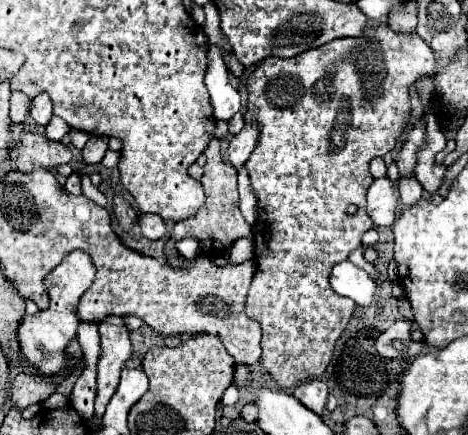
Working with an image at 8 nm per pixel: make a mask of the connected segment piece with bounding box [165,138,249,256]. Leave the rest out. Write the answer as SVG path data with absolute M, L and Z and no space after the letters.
M213 138L209 148L205 150L205 156L207 156L207 164L205 164L205 174L201 178L201 184L203 184L203 190L205 190L205 204L199 208L199 214L183 220L183 222L177 222L171 230L171 238L165 246L165 254L167 252L177 252L175 248L175 242L185 238L185 236L195 236L203 242L203 252L207 252L207 256L219 256L219 252L223 252L225 248L229 248L235 240L239 238L245 238L249 234L247 230L247 222L245 218L241 216L239 212L239 194L237 194L237 170L223 162L221 160L221 154L219 154L219 140Z

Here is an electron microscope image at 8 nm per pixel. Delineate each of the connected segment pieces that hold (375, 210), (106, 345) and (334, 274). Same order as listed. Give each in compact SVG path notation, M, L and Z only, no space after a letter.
M389 176L375 180L367 192L367 212L377 226L391 226L395 222L397 204L397 186L389 180Z
M107 316L99 324L101 334L101 358L97 364L97 398L95 398L95 418L105 414L105 406L115 394L119 384L119 374L125 360L131 356L129 330L121 316Z
M349 260L335 264L329 272L329 284L335 294L351 298L359 306L369 306L375 296L375 282L369 274Z

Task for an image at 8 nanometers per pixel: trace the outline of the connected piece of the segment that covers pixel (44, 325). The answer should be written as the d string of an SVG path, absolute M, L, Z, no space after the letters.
M75 250L63 258L63 262L45 278L47 294L51 296L51 306L41 310L37 316L25 316L23 324L19 326L19 344L23 356L37 368L43 376L55 376L65 366L65 346L77 334L79 318L75 316L75 302L83 296L83 292L95 280L95 266L91 258L83 250Z

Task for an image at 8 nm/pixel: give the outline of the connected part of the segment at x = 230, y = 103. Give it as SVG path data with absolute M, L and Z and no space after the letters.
M209 46L209 68L205 74L205 86L211 94L211 106L217 120L229 120L241 110L241 96L229 84L229 74L217 46Z

